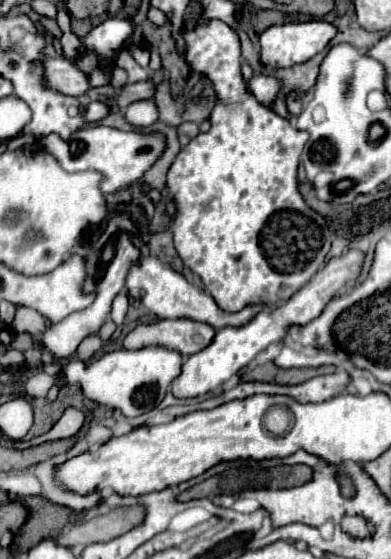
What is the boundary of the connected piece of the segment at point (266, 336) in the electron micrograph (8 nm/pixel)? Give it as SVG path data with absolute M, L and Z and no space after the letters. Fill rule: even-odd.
M349 250L347 254L343 254L339 258L331 258L325 264L325 268L319 270L311 278L309 284L305 284L297 294L293 294L287 300L287 304L277 306L271 312L259 312L247 326L221 328L207 348L189 356L183 362L181 374L171 382L173 396L175 398L195 398L195 396L217 390L231 376L235 376L243 366L247 366L255 358L255 354L259 354L273 342L281 342L291 324L307 324L313 318L317 318L323 312L323 306L327 306L327 302L337 294L337 290L341 286L345 286L347 282L351 282L353 278L357 278L361 264L363 264L363 252L359 252L359 250Z

